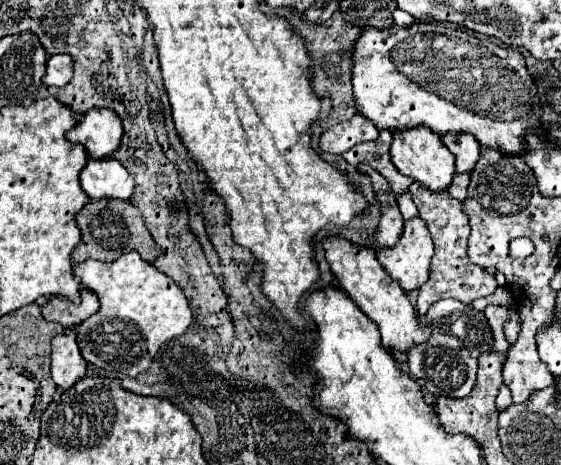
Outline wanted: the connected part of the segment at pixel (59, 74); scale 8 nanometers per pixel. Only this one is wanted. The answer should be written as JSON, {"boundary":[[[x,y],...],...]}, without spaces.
{"boundary":[[[51,55],[47,59],[47,73],[43,77],[45,85],[63,87],[73,77],[73,61],[69,55]]]}

